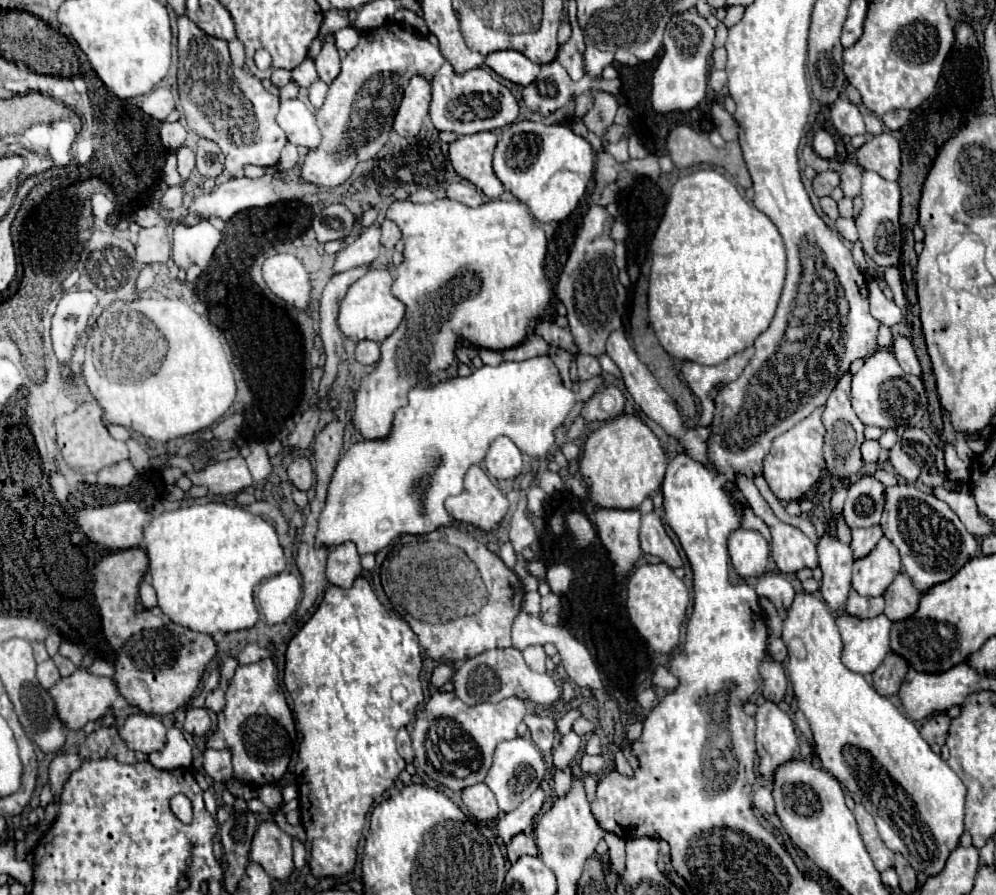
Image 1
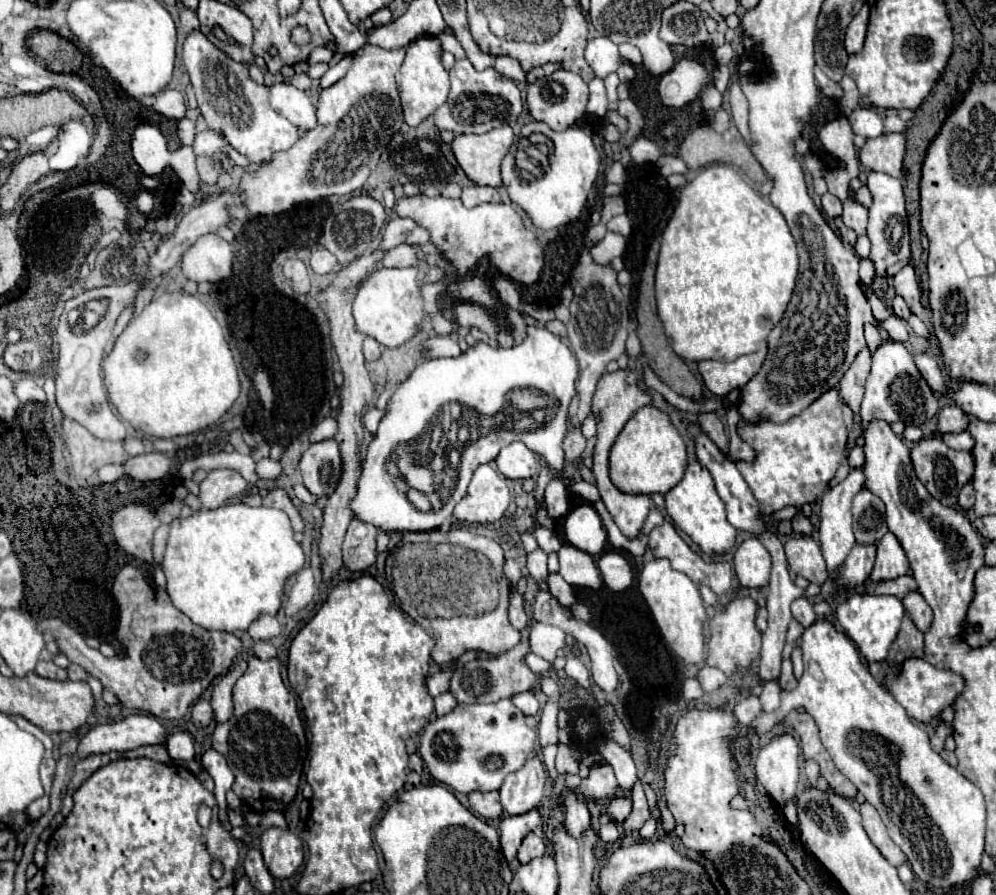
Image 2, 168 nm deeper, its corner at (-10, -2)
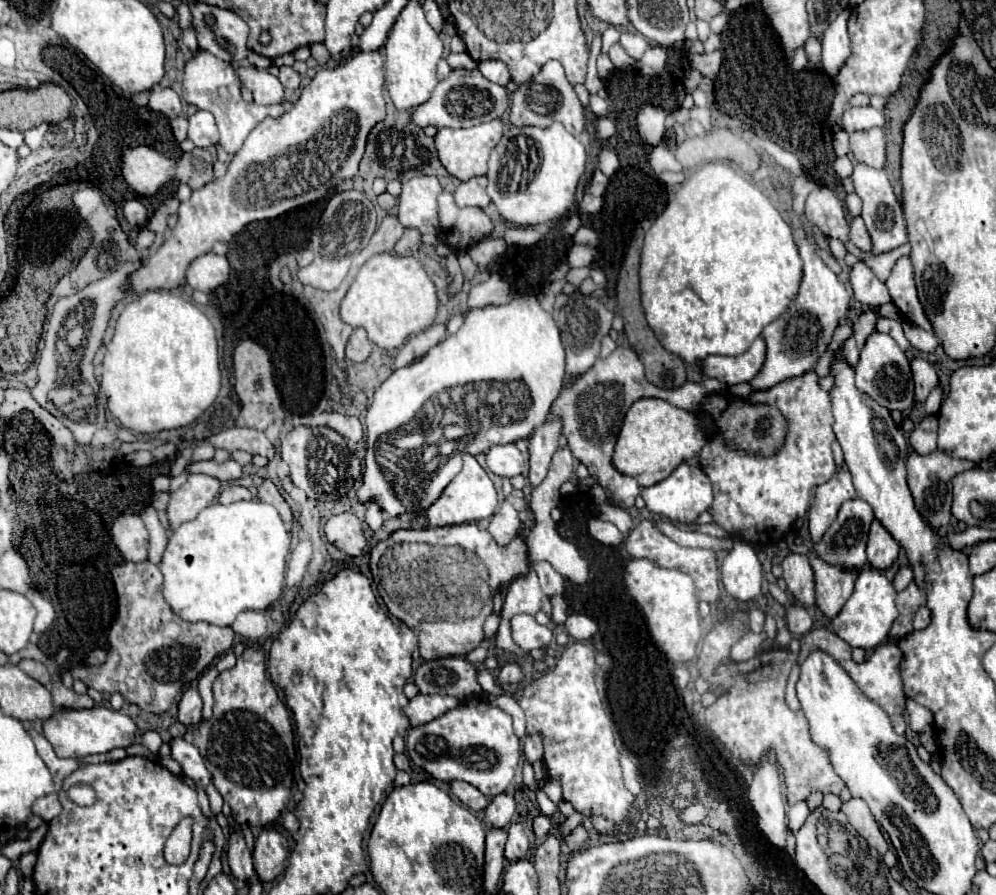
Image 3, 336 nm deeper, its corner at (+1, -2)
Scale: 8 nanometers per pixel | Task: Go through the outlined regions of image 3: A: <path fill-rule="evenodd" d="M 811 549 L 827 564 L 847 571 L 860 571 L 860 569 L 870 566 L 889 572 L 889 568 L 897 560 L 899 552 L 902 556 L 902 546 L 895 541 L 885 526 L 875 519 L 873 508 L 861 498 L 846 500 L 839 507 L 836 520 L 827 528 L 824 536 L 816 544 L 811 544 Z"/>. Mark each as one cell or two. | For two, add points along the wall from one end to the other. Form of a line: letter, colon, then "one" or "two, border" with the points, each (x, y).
A: two, border (874, 518), (870, 523), (865, 547), (868, 565)

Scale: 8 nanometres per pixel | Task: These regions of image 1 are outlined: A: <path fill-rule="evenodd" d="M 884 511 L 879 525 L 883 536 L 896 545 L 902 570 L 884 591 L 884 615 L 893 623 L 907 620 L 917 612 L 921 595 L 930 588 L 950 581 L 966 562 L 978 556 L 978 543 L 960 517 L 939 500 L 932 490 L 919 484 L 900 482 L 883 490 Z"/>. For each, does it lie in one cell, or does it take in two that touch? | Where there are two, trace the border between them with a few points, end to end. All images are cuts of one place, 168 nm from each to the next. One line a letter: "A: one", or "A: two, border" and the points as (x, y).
A: two, border (902, 569), (913, 583), (913, 586), (921, 594)

